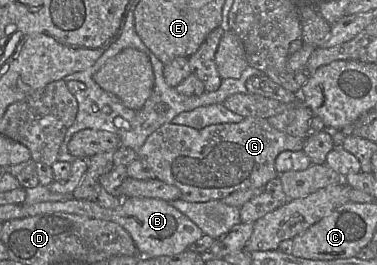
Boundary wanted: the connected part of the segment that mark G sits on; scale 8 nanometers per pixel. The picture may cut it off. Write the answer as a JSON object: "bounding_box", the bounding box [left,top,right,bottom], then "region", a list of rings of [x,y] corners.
{"bounding_box":[138,117,306,202],"region":[[[246,117],[239,123],[222,123],[195,129],[185,125],[167,123],[152,133],[138,150],[138,158],[146,162],[155,177],[178,187],[181,199],[188,202],[223,200],[231,193],[245,189],[264,189],[273,178],[279,176],[275,160],[283,151],[301,151],[306,138],[281,132],[270,125],[267,119]]]}

